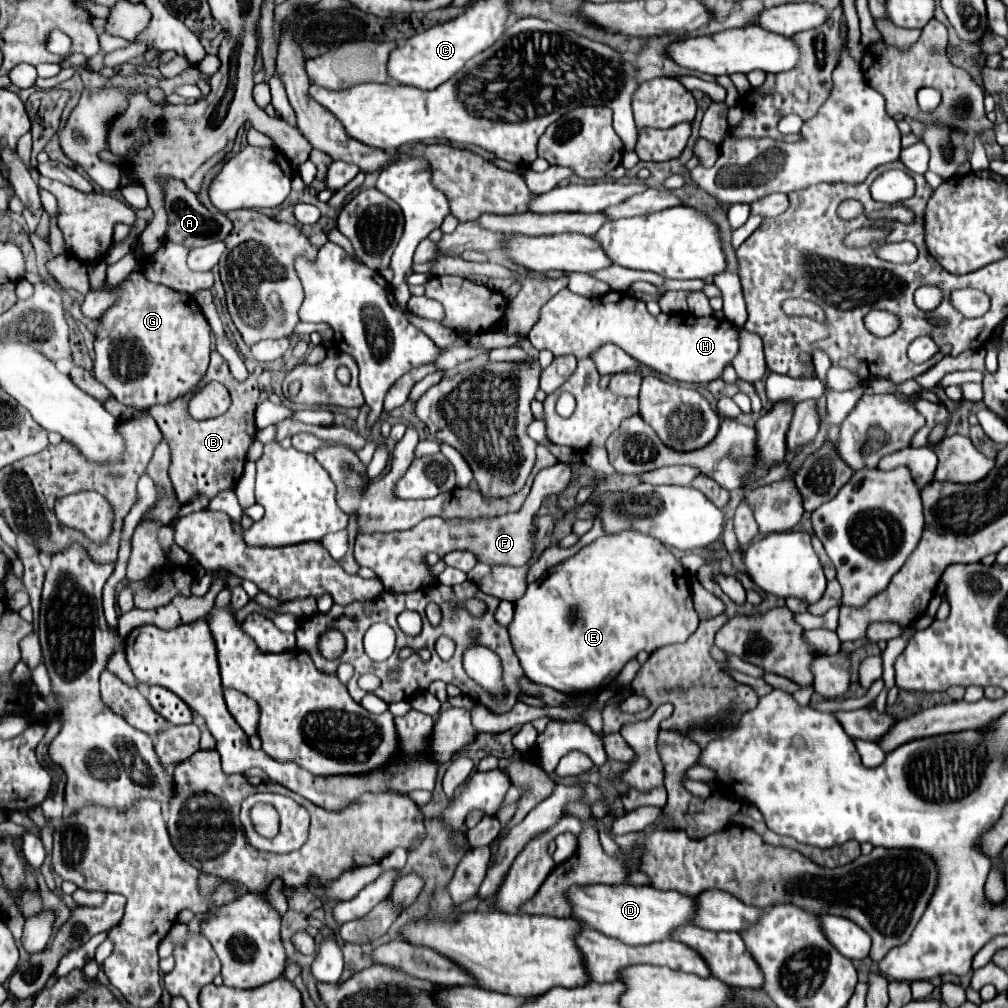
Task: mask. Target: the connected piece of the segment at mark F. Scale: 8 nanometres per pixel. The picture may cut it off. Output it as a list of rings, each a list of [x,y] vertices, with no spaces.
[[[558,462],[550,468],[544,468],[542,472],[538,472],[538,476],[532,484],[532,492],[526,498],[520,512],[500,516],[498,520],[474,520],[474,522],[452,520],[452,522],[444,522],[440,518],[426,518],[420,524],[416,524],[414,528],[404,530],[404,532],[390,532],[390,534],[360,532],[356,536],[356,544],[354,544],[354,558],[360,566],[372,568],[378,574],[384,588],[390,590],[390,592],[414,592],[414,590],[420,590],[428,584],[430,570],[424,564],[424,556],[428,552],[448,554],[452,550],[470,550],[484,564],[524,566],[532,560],[532,554],[534,554],[534,548],[536,548],[534,516],[538,514],[542,500],[550,494],[558,494],[560,490],[564,490],[570,482],[570,476],[572,476],[570,464]]]

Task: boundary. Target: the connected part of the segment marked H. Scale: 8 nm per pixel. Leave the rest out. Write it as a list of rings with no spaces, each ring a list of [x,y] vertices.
[[[568,288],[560,290],[548,304],[544,304],[540,312],[538,324],[530,330],[530,342],[538,350],[550,350],[554,356],[572,354],[576,358],[586,358],[588,352],[596,350],[604,342],[612,342],[620,346],[628,356],[632,356],[636,362],[652,368],[654,372],[660,372],[672,380],[678,382],[690,382],[690,384],[708,384],[712,380],[718,380],[726,366],[732,366],[734,358],[740,352],[740,328],[734,326],[730,320],[718,320],[714,316],[698,318],[690,312],[682,314],[658,314],[652,316],[646,310],[646,304],[638,298],[632,298],[628,294],[620,292],[608,292],[600,298],[584,298],[578,294],[572,294]]]

